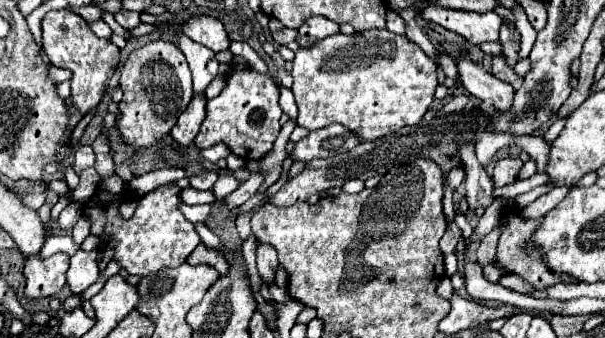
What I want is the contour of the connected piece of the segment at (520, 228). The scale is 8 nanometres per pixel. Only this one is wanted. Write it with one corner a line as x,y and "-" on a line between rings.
508,206
502,214
502,226
500,226
500,240
498,240
498,248
496,248
496,264
500,264
506,272
510,274
516,274
520,278
524,278
528,284
532,284
532,288
536,290
546,290
554,284
560,284
560,282
580,282
578,278
574,276
568,276
568,274
558,274
558,272
552,272
546,264
544,264
544,258
542,258
542,252
540,250
532,250
528,252
526,250
526,244
532,236
532,232
536,232
536,228
542,224
542,218
536,218
536,220
530,220
526,218
518,208
514,206

